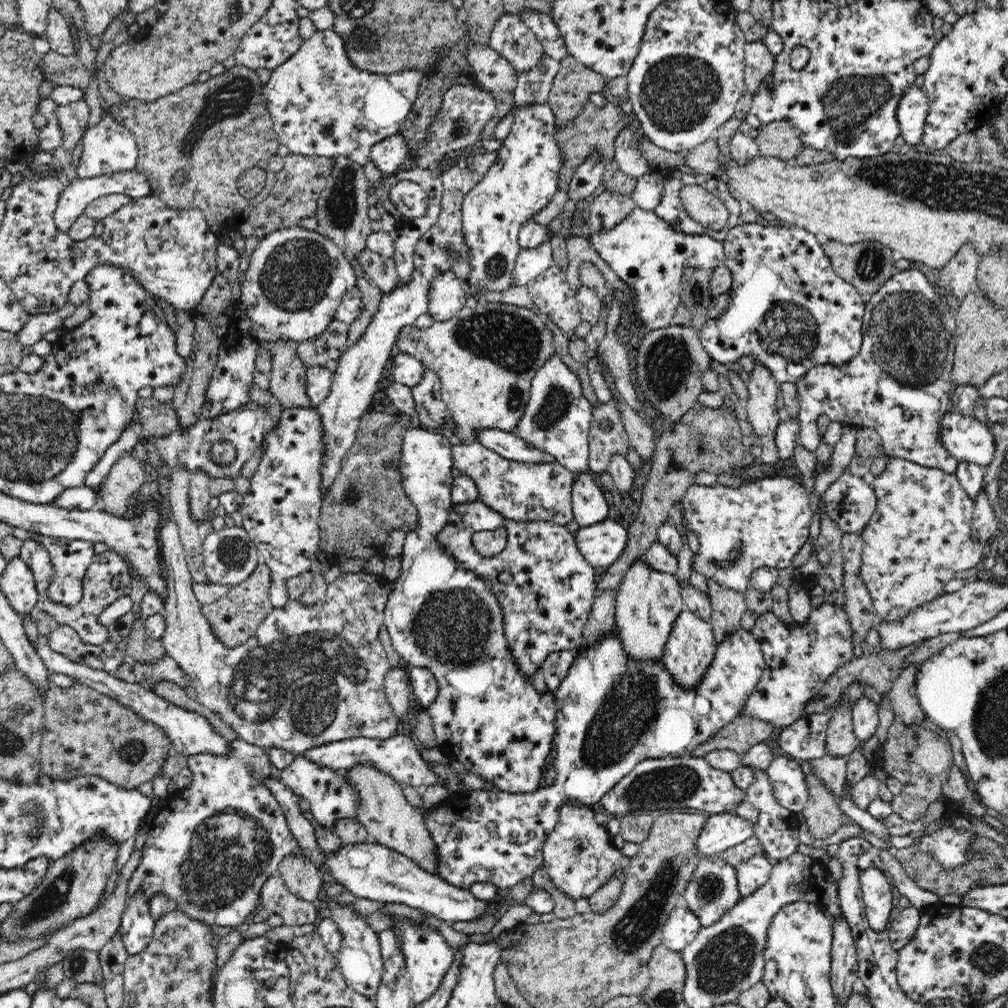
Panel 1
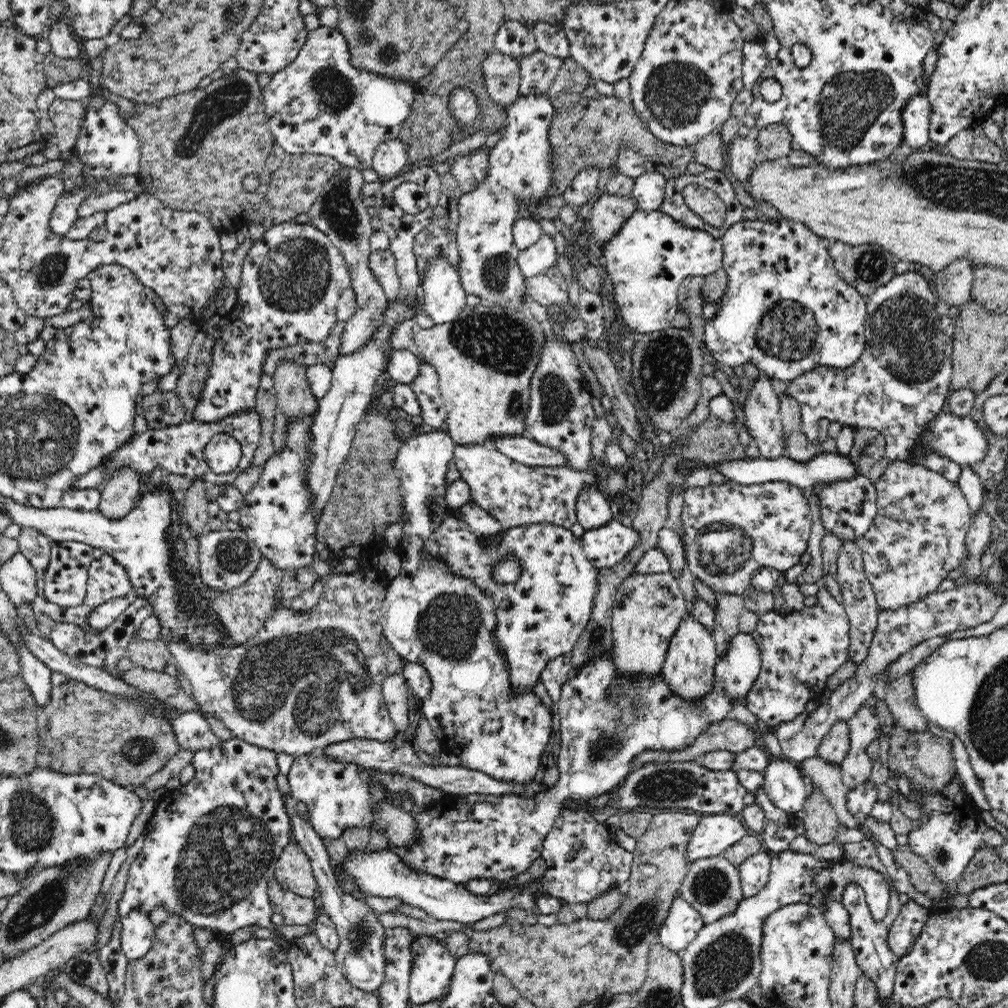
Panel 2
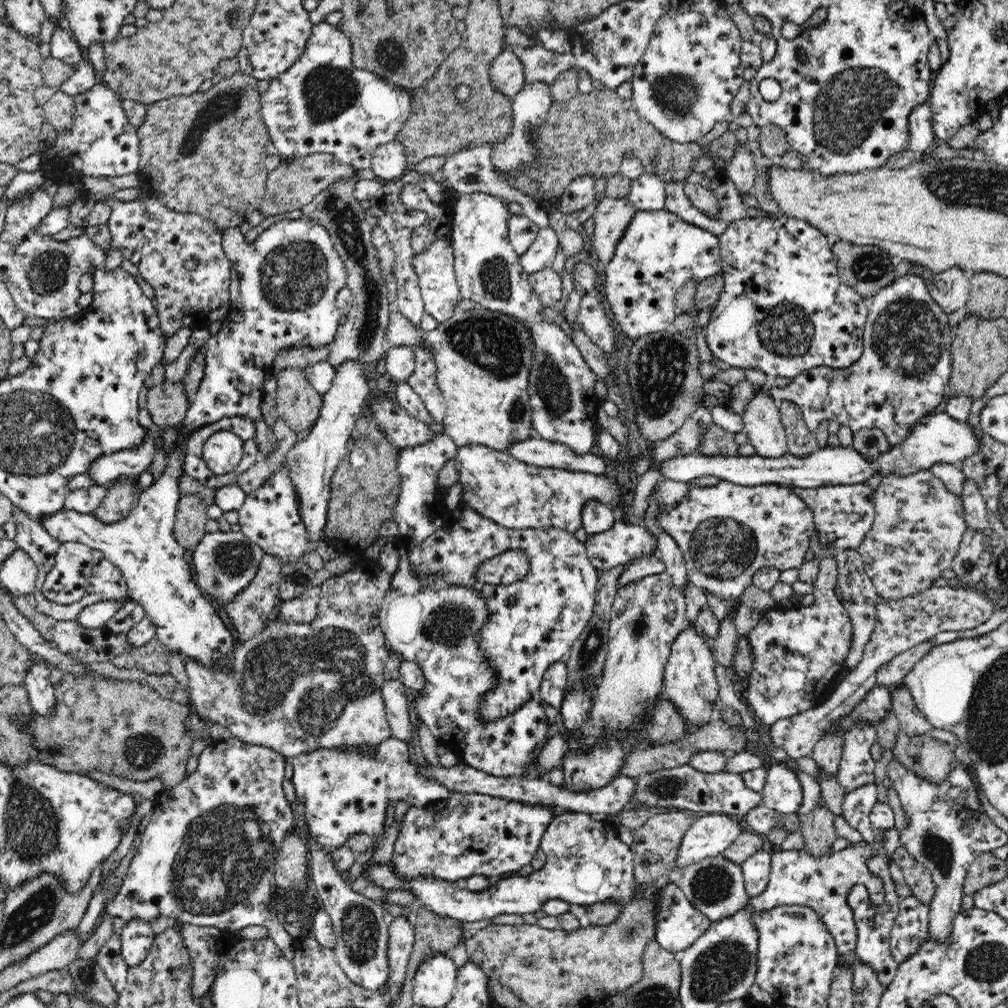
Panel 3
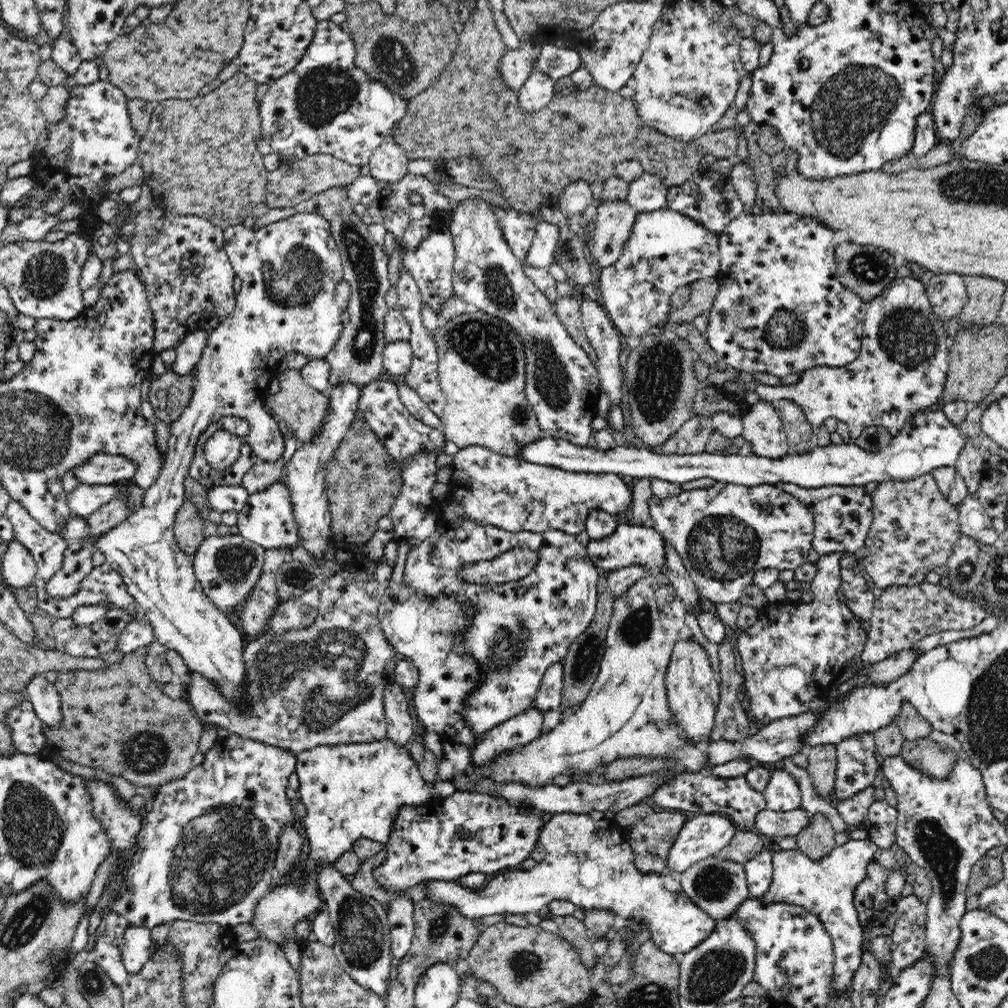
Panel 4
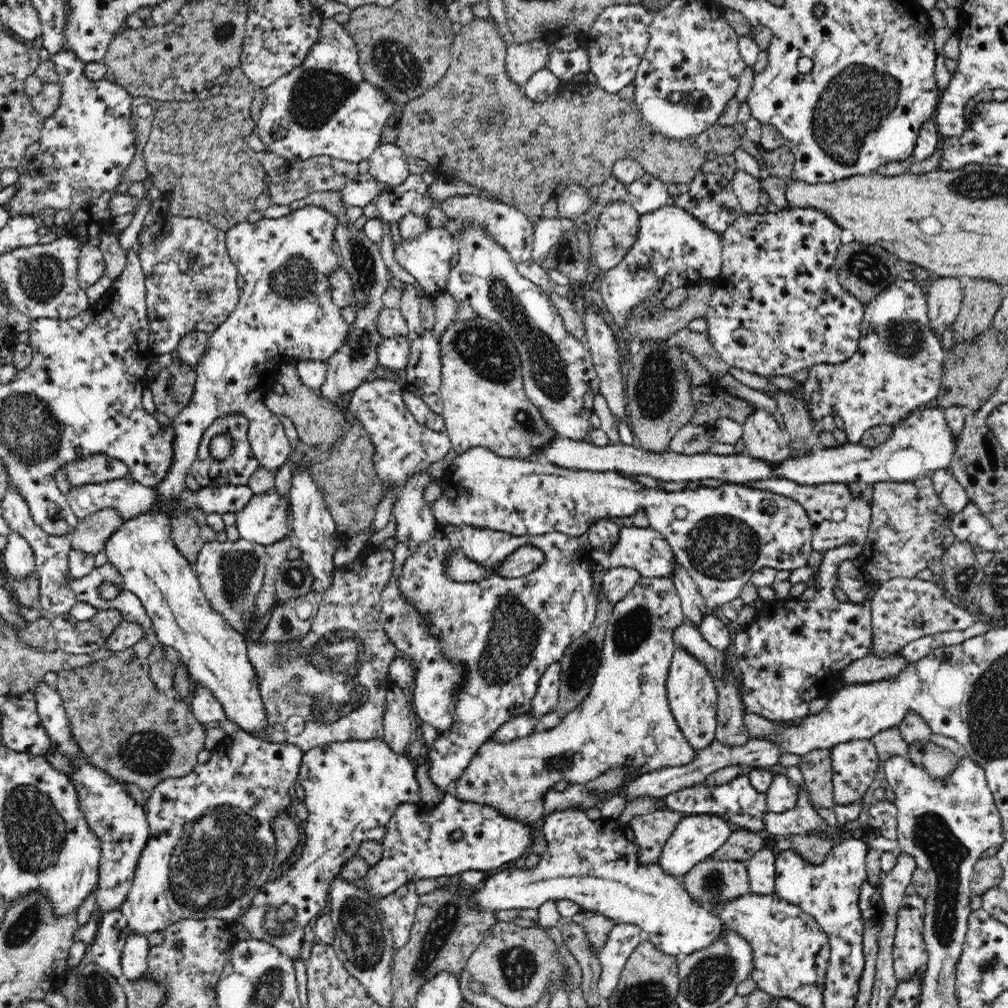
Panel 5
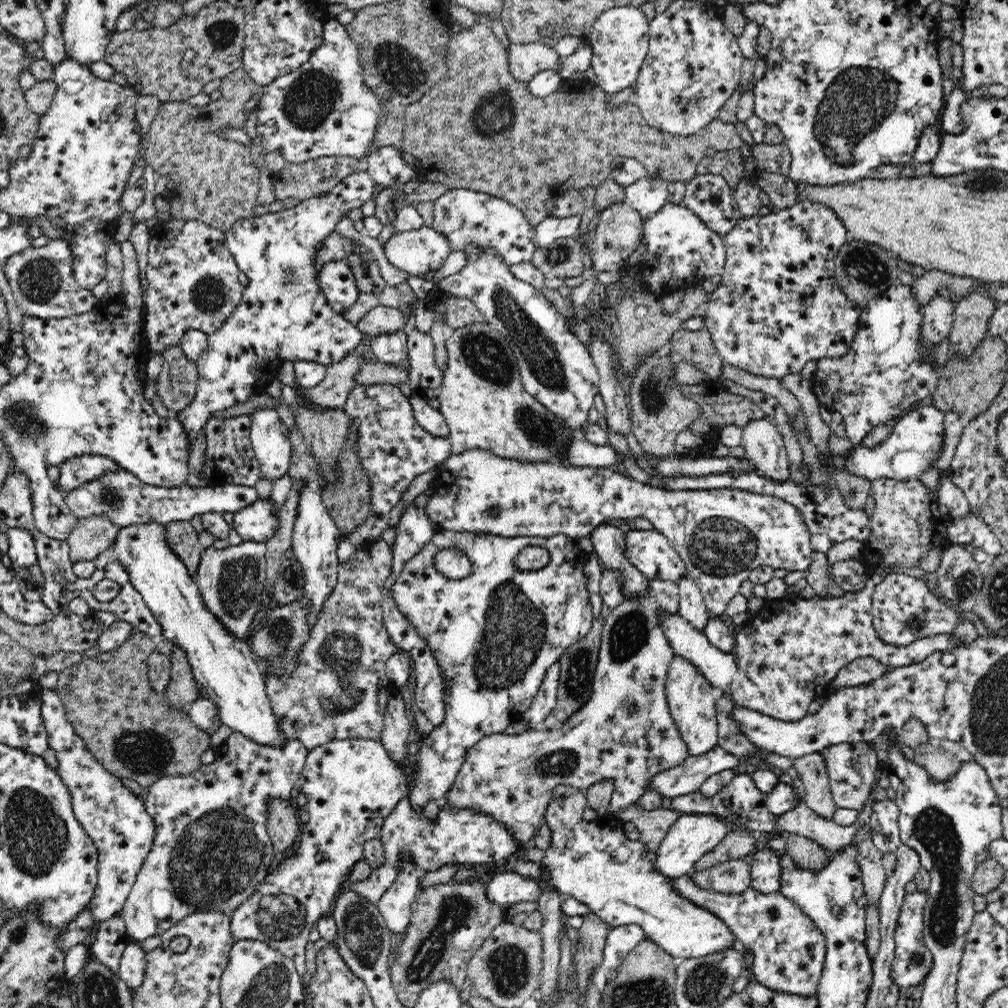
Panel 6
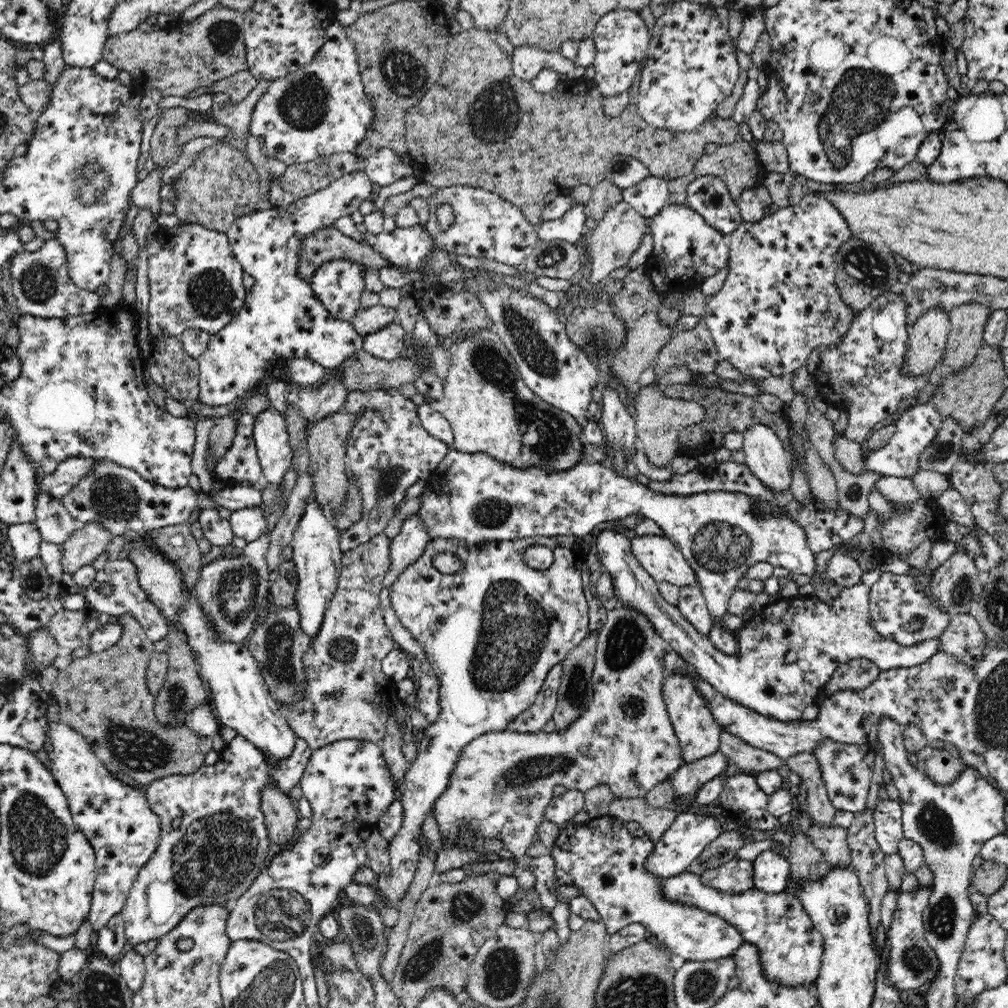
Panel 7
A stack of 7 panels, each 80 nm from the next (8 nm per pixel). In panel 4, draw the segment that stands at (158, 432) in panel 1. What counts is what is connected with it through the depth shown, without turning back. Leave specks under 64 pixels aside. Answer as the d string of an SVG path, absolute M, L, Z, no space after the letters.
M170 370L152 381L148 402L156 417L167 424L181 418L182 412L188 407L193 385L190 374L176 375Z

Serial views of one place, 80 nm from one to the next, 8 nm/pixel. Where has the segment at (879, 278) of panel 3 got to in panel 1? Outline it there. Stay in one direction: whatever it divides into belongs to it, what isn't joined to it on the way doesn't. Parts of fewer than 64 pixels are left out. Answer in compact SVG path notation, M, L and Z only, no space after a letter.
M829 239L821 245L836 274L856 287L856 290L862 294L876 292L892 276L892 268L894 268L892 250L886 248L884 244L880 244L877 240L862 240L862 242L856 242L856 244L844 244Z

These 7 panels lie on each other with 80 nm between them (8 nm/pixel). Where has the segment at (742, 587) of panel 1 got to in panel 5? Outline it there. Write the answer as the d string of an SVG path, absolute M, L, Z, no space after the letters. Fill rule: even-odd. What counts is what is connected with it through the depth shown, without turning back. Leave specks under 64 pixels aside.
M480 446L458 454L439 481L443 493L440 498L431 502L431 509L438 524L467 524L476 528L502 530L502 533L515 536L537 536L556 530L570 537L580 537L588 533L590 524L600 518L632 516L638 508L643 508L649 526L666 538L675 558L694 579L707 606L713 609L721 608L740 597L742 587L748 584L751 576L760 569L770 567L777 571L796 570L808 565L808 557L813 551L813 526L806 509L792 498L747 485L723 483L716 488L701 485L697 489L677 492L656 491L620 473L568 470L532 461L530 458L503 458ZM676 508L684 508L686 516L678 518Z

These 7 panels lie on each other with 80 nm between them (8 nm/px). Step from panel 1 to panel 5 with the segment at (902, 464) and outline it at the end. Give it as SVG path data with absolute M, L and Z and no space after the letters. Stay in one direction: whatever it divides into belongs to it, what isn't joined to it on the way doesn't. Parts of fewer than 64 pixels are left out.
M923 477L917 479L913 482L876 482L873 485L873 494L871 504L871 525L869 528L869 532L867 535L867 540L865 542L865 546L863 547L863 551L866 553L866 570L868 574L870 574L870 578L877 582L878 585L890 580L891 578L914 578L916 574L921 570L926 570L928 568L928 564L930 562L934 562L935 560L941 560L941 558L946 554L946 550L952 546L952 544L957 540L956 535L952 532L952 521L955 513L950 513L949 510L943 505L941 498L938 496L938 493L935 491L935 484L933 483L932 478Z

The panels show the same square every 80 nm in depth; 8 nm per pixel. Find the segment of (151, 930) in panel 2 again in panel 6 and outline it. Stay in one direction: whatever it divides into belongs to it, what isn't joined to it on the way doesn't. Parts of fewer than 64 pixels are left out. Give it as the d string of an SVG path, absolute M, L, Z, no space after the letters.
M131 940L121 957L118 975L132 990L143 983L147 967L146 954L142 942Z

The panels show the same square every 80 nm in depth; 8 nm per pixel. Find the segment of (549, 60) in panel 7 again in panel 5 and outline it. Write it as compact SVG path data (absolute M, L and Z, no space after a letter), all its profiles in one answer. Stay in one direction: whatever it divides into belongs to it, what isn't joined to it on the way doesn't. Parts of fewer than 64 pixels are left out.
M544 41L514 42L507 47L506 73L512 83L522 88L530 76L545 69L548 60L548 44Z

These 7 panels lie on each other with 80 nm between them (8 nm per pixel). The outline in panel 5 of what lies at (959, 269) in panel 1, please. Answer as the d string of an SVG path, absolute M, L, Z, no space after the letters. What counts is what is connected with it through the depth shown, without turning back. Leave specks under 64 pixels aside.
M932 275L925 292L930 326L941 335L957 319L963 301L963 288L959 278Z

